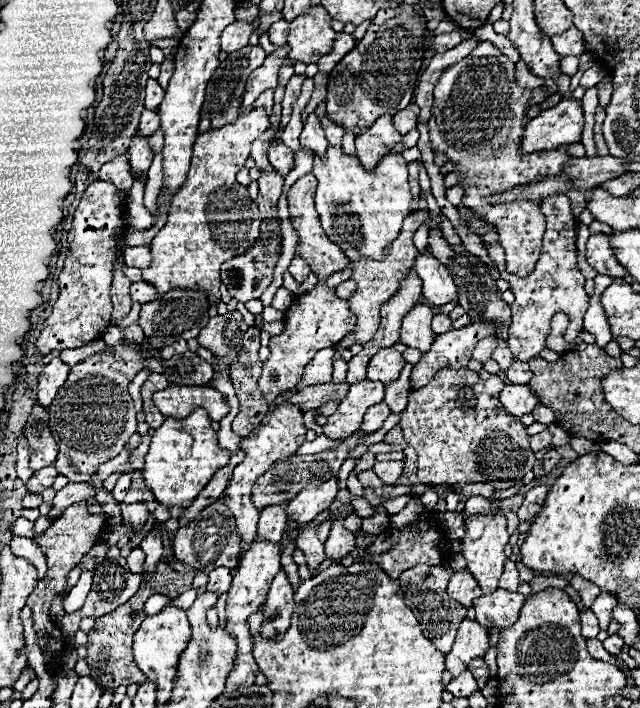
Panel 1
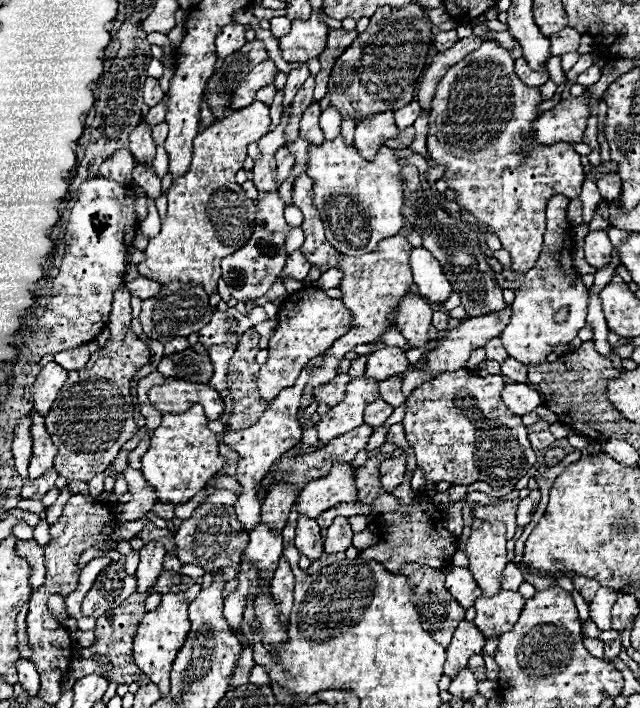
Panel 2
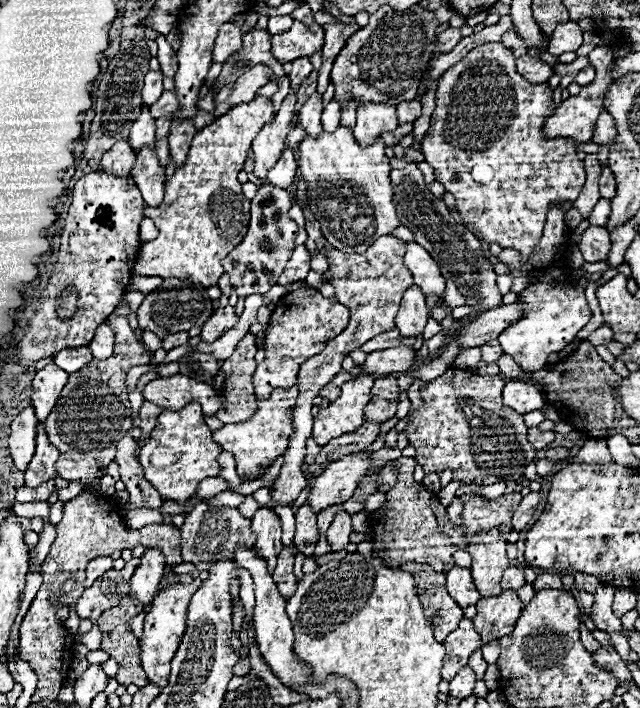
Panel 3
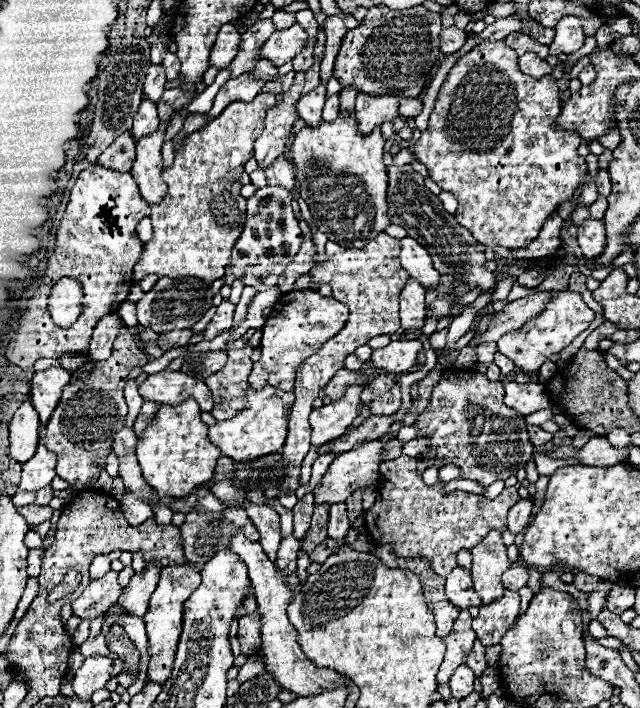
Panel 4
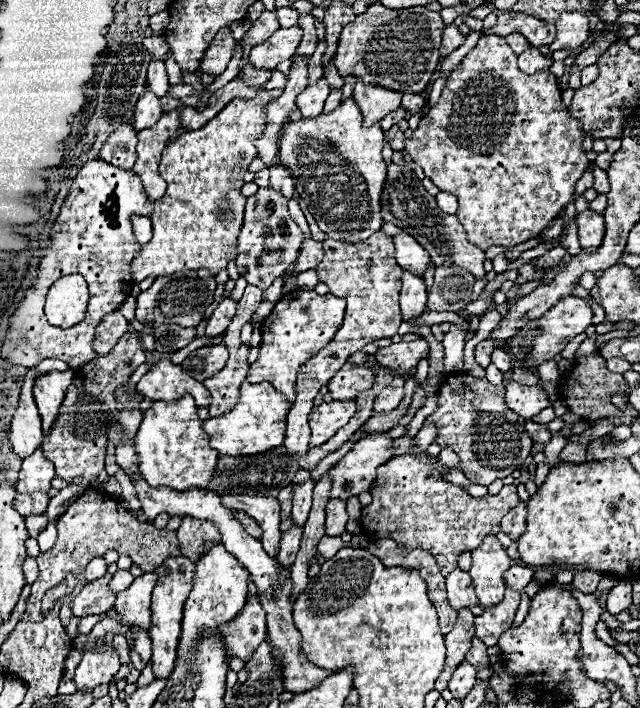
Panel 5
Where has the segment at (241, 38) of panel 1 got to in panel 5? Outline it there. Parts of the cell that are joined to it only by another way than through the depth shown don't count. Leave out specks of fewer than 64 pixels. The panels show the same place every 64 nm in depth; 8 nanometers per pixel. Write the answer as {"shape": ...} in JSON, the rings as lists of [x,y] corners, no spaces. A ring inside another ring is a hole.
{"shape":[[[224,28],[216,34],[208,50],[204,52],[204,58],[200,60],[200,72],[208,72],[212,76],[218,76],[226,70],[232,54],[234,54],[236,40],[232,38],[230,28]]]}

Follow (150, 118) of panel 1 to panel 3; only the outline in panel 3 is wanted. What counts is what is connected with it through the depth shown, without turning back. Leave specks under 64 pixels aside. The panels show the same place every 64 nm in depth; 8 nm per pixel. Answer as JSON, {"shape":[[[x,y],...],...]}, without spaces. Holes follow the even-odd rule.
{"shape":[[[170,90],[170,92],[164,92],[164,94],[160,96],[160,100],[150,106],[150,110],[152,110],[152,116],[154,116],[154,118],[160,118],[160,116],[166,114],[166,112],[176,112],[176,110],[178,110],[176,92],[172,92],[172,90]]]}

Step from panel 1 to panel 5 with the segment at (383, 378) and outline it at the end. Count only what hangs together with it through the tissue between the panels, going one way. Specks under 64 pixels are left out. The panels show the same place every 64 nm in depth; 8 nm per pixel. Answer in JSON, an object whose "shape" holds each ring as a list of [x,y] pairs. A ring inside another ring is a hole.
{"shape":[[[420,338],[420,340],[412,340],[412,342],[398,342],[398,344],[390,344],[386,348],[378,348],[374,358],[382,368],[394,368],[394,370],[406,374],[412,368],[416,368],[416,364],[422,358],[428,358],[428,350],[430,350],[428,342]]]}

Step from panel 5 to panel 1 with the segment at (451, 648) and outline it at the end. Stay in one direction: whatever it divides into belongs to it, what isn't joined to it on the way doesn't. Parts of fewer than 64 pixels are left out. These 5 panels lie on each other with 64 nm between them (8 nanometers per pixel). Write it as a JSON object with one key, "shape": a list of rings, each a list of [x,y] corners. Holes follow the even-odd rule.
{"shape":[[[462,620],[454,646],[446,654],[446,670],[452,676],[462,674],[464,670],[468,670],[472,658],[484,656],[488,646],[488,632],[484,630],[484,626],[476,624],[474,620]]]}

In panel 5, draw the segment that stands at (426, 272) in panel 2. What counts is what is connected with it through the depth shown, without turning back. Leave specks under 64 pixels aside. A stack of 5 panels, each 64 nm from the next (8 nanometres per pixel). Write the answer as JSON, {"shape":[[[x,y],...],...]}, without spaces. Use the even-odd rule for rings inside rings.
{"shape":[[[398,232],[394,236],[394,246],[396,246],[396,260],[404,270],[412,270],[414,274],[424,274],[430,262],[428,252],[416,242],[416,238],[412,238],[406,232]]]}

